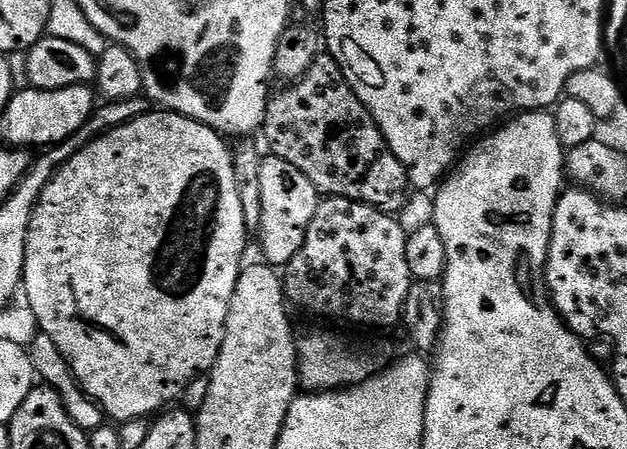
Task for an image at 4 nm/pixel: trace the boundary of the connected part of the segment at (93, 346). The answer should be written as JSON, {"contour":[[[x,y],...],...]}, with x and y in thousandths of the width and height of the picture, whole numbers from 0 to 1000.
{"contour":[[[239,245],[231,258],[222,258],[175,290],[169,301],[145,312],[131,334],[124,334],[118,352],[112,352],[89,381],[89,394],[78,405],[73,423],[67,423],[64,448],[57,452],[41,530],[35,635],[37,657],[45,657],[41,677],[59,702],[62,737],[80,751],[86,771],[93,771],[93,780],[108,800],[108,811],[134,871],[169,913],[174,929],[241,929],[250,913],[266,911],[273,891],[284,889],[287,871],[311,837],[324,840],[337,831],[344,811],[357,759],[367,664],[373,655],[373,637],[392,579],[389,550],[394,548],[399,526],[399,510],[392,503],[386,477],[386,448],[380,443],[380,405],[373,405],[370,330],[357,321],[362,321],[359,305],[322,272],[306,267],[300,258],[287,258],[281,249]]]}

